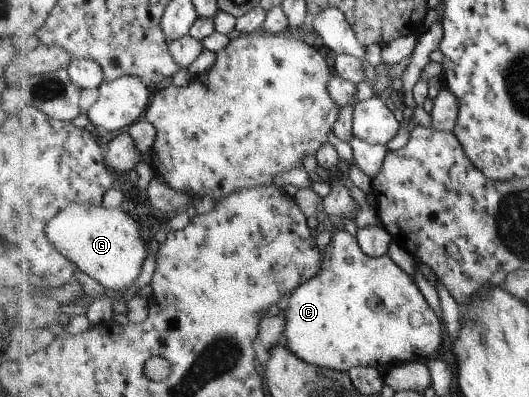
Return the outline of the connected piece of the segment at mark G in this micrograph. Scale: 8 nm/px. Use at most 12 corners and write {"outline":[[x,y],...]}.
{"outline":[[77,202],[50,241],[106,289],[128,290],[148,258],[138,222]]}

